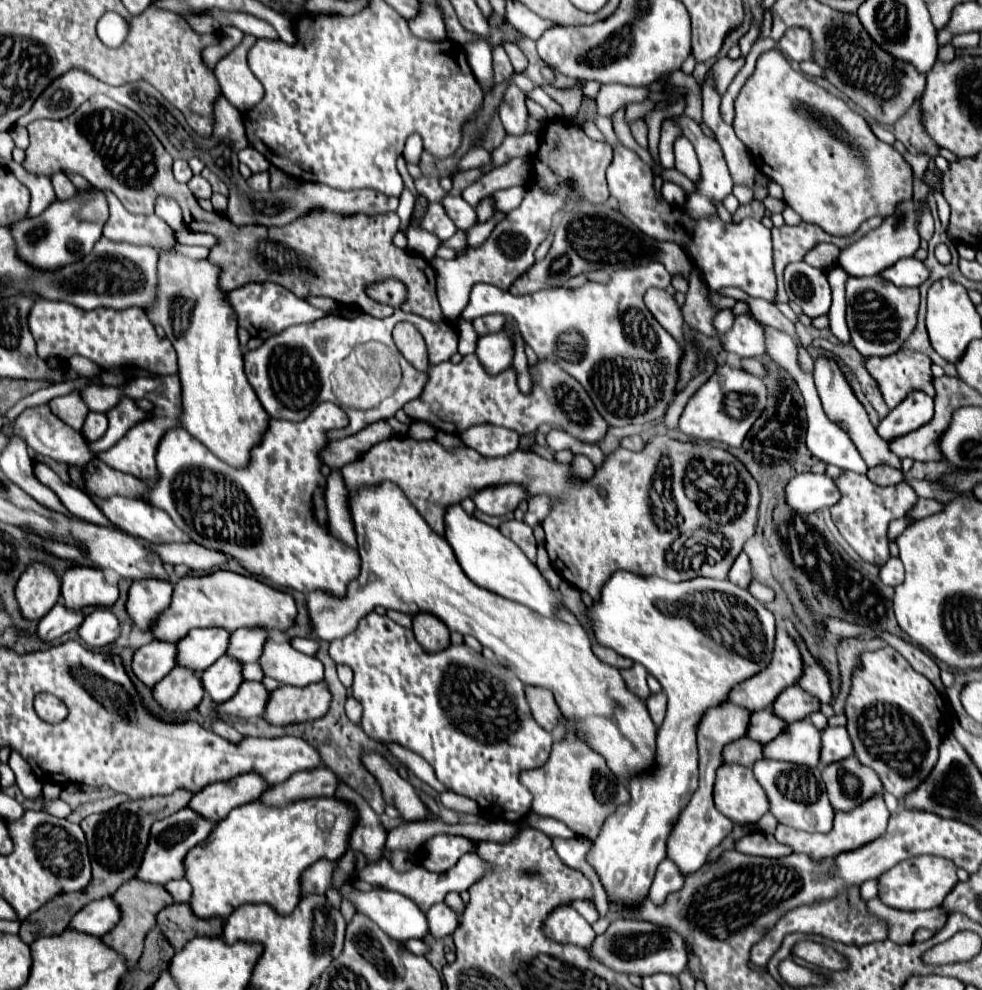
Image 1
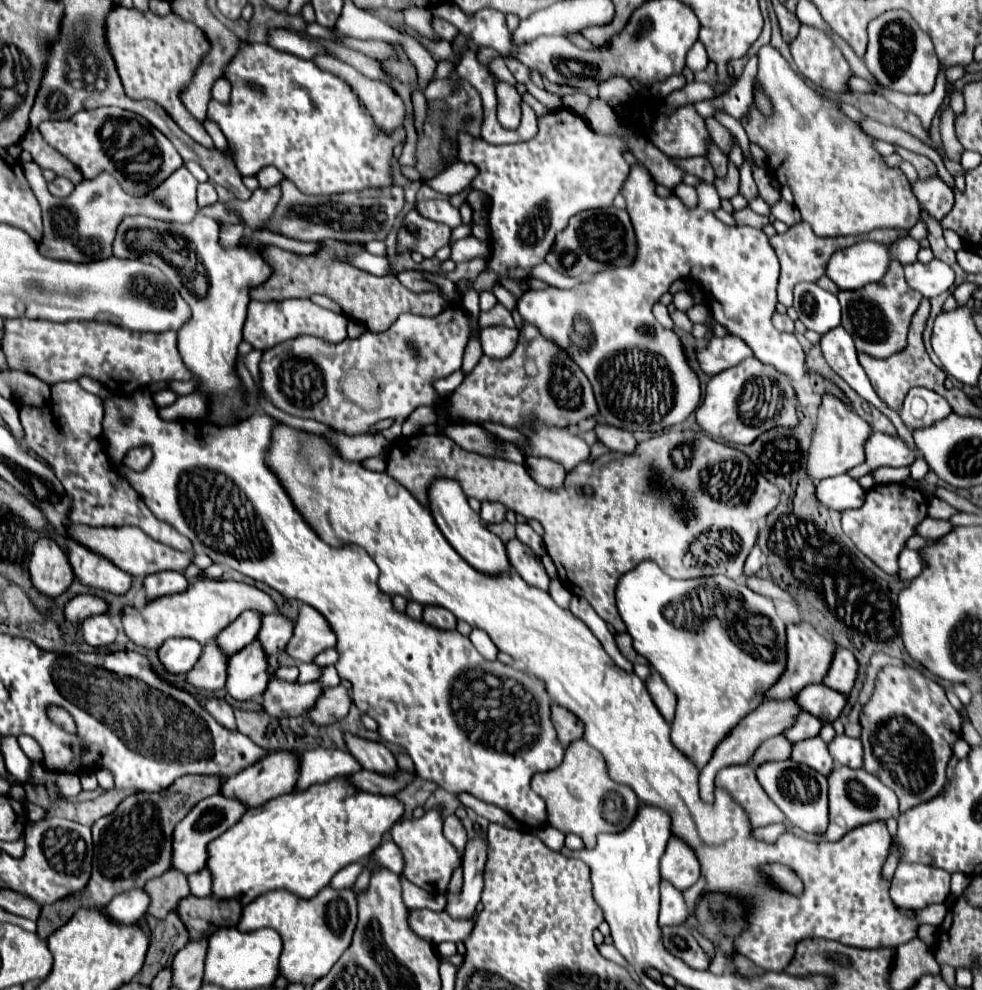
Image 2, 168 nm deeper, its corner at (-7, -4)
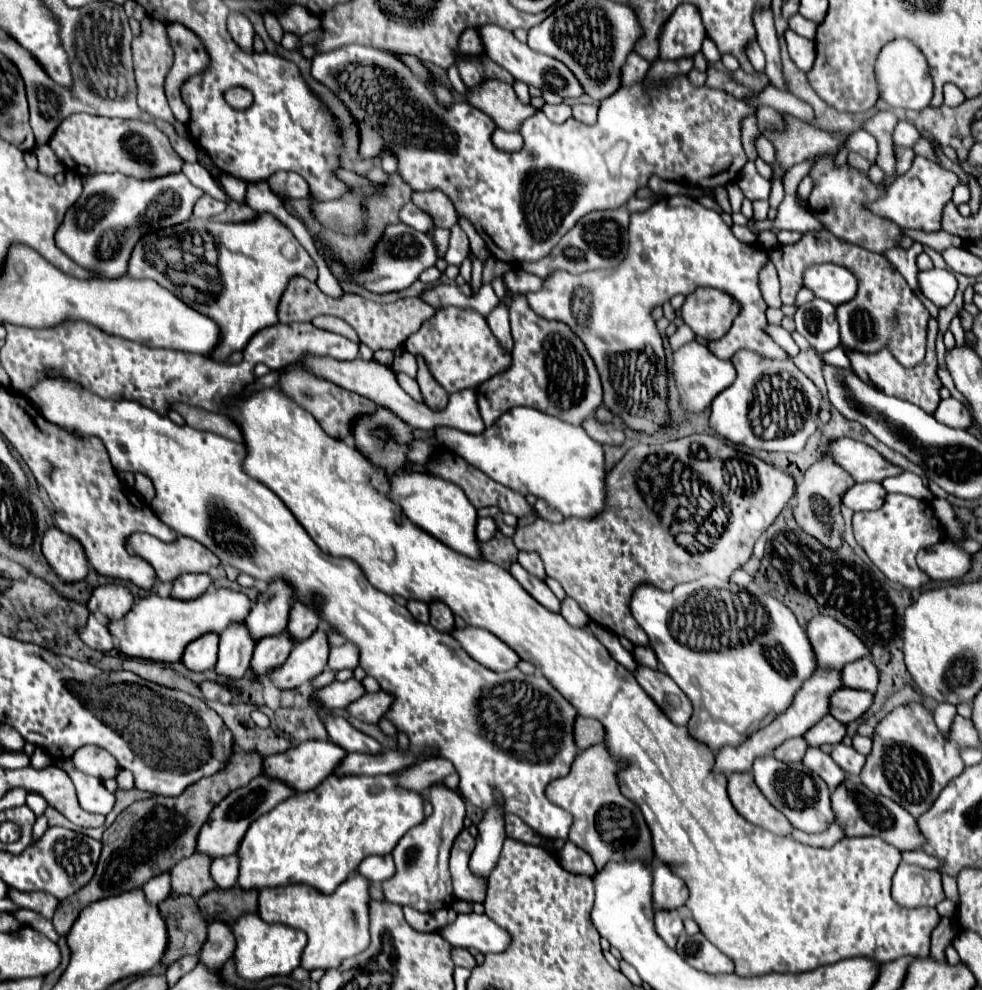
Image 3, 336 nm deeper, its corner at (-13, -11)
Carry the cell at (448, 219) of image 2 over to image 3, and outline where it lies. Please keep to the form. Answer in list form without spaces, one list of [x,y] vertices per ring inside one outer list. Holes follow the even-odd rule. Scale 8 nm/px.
[[[409,202],[407,206],[401,208],[399,218],[403,220],[403,224],[407,224],[411,228],[417,228],[421,232],[433,232],[433,228],[435,228],[433,216],[427,214],[427,212],[423,212],[421,208],[417,208],[413,202]]]

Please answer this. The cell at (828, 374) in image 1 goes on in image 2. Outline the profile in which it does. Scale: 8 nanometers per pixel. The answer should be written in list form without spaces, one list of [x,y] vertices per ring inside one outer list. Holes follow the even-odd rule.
[[[829,393],[823,395],[823,403],[819,407],[819,417],[815,423],[813,443],[807,455],[807,477],[813,481],[813,485],[817,485],[817,481],[825,477],[843,475],[849,469],[861,465],[861,461],[865,461],[863,447],[869,435],[871,435],[871,427],[859,415],[855,415],[841,399]]]

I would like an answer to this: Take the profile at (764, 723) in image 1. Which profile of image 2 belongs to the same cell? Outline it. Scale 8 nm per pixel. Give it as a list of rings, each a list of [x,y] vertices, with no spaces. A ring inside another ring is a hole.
[[[803,711],[803,713],[797,717],[795,725],[793,725],[791,729],[787,729],[783,735],[785,735],[789,741],[797,743],[797,741],[803,741],[803,739],[809,739],[809,737],[819,735],[821,727],[823,727],[823,721],[821,721],[819,717],[813,717],[811,713],[805,713],[805,711]]]

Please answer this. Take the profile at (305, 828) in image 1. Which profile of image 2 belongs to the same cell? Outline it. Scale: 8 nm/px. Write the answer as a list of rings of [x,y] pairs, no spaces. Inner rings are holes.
[[[345,777],[327,781],[323,785],[313,785],[305,791],[293,791],[289,795],[275,797],[257,809],[247,809],[247,813],[217,837],[209,845],[207,867],[213,875],[213,895],[219,899],[239,899],[241,905],[251,903],[259,895],[273,889],[287,889],[303,899],[315,897],[323,887],[329,885],[331,877],[349,863],[361,863],[369,853],[373,853],[385,833],[401,821],[403,803],[393,795],[371,795],[357,791]]]

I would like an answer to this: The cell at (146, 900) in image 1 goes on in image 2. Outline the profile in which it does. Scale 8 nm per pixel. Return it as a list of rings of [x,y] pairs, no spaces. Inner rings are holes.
[[[171,867],[161,877],[147,881],[145,891],[151,897],[147,913],[157,919],[165,919],[167,913],[175,909],[183,897],[189,895],[189,883],[185,873],[177,873],[177,869]]]

